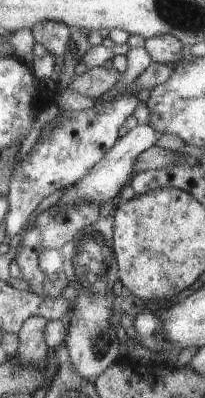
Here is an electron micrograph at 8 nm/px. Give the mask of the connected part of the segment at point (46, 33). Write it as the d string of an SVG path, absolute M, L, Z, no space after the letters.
M54 20L36 22L30 29L35 43L44 45L53 56L62 58L70 41L71 28Z

